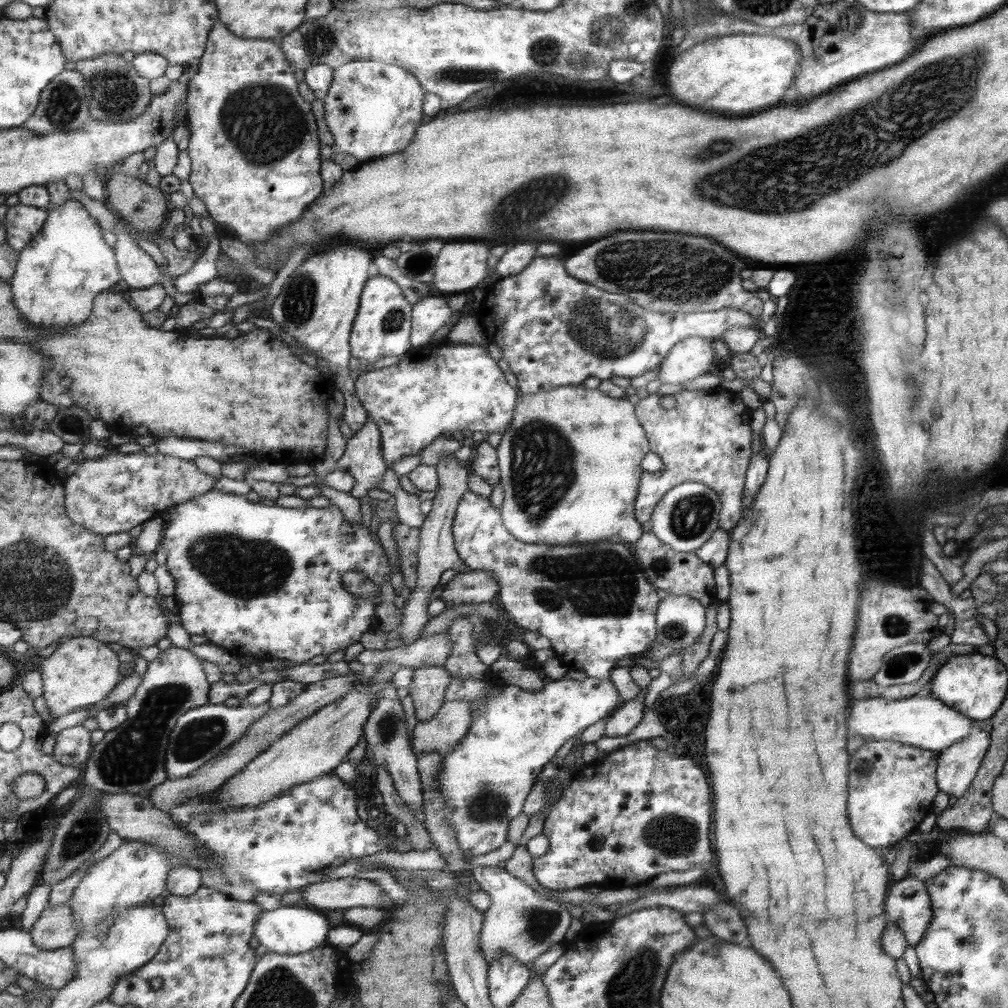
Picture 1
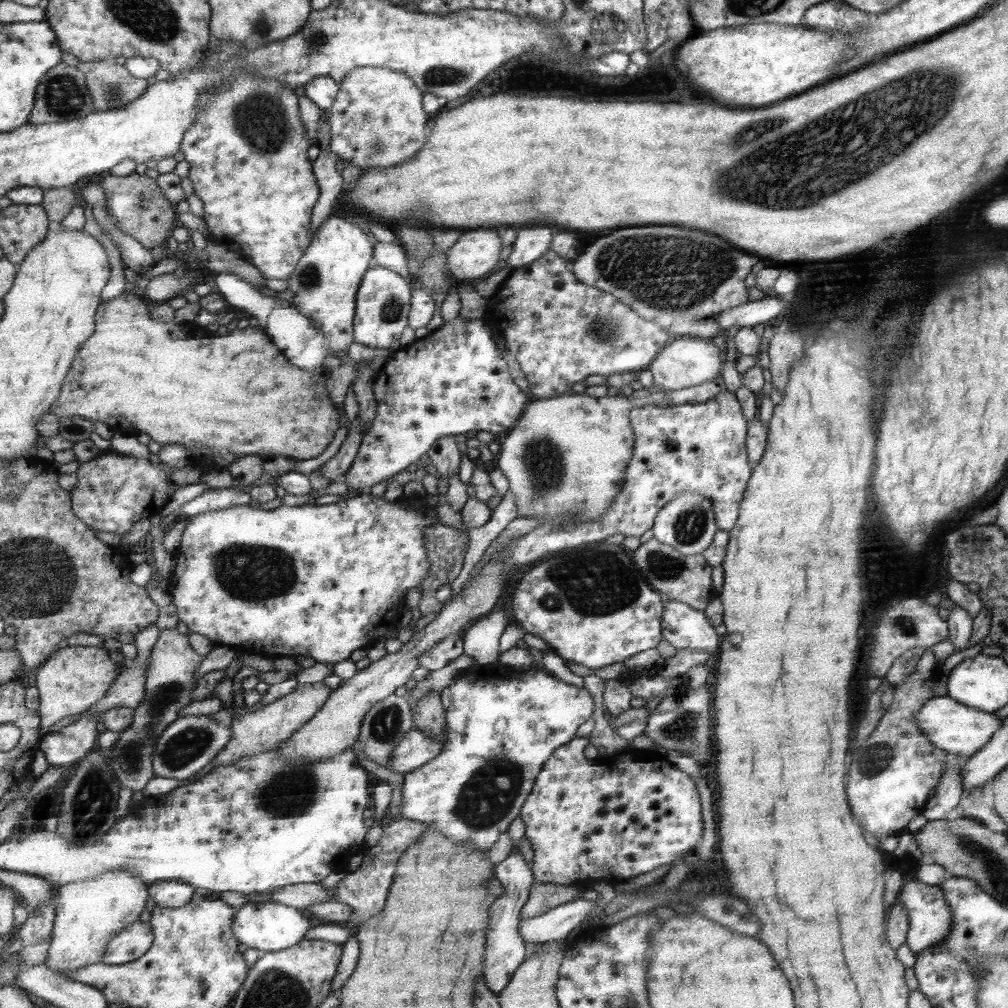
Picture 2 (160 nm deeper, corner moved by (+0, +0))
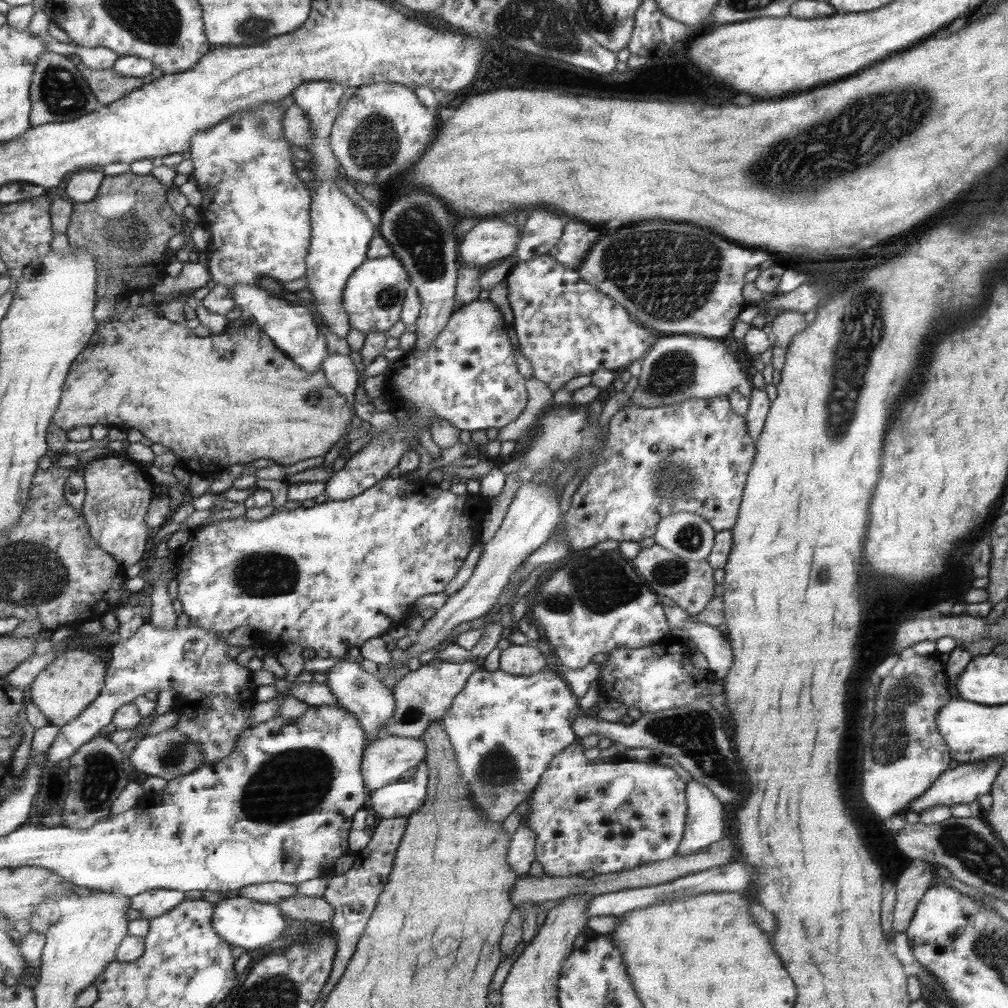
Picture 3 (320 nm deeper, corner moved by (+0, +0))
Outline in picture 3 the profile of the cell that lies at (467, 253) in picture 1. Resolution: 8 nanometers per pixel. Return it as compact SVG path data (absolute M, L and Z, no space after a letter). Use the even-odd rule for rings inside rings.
M498 217L479 218L477 225L458 238L458 256L467 264L489 264L516 252L520 239L521 231L514 224L505 224Z

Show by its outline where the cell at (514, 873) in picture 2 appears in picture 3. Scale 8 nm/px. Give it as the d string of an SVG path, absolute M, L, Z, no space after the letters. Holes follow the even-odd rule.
M521 821L510 837L508 863L515 874L527 873L534 860L535 837L529 826Z

